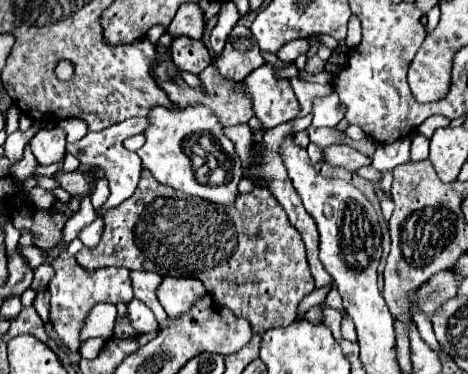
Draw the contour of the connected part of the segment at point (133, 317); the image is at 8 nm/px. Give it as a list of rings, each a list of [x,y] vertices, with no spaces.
[[[133,299],[127,306],[132,327],[142,333],[158,331],[153,312],[140,300]]]

